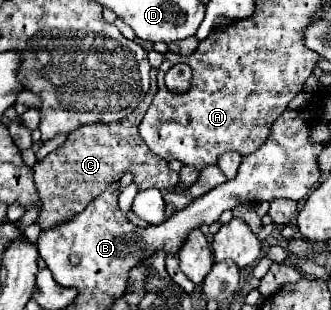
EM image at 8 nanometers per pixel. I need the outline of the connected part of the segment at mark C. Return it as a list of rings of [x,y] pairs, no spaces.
[[[152,68],[150,71],[151,87],[141,106],[133,110],[133,114],[125,116],[121,122],[111,122],[111,124],[85,124],[73,130],[63,146],[47,154],[43,160],[39,160],[33,168],[35,172],[35,186],[37,192],[43,200],[43,208],[39,214],[39,224],[41,228],[53,228],[55,224],[61,224],[69,220],[71,216],[79,214],[85,210],[85,206],[99,196],[113,180],[121,176],[113,168],[113,164],[133,164],[133,174],[135,182],[139,184],[141,190],[145,188],[157,188],[157,190],[171,190],[177,184],[179,174],[173,172],[167,166],[167,160],[159,158],[153,154],[147,144],[139,138],[139,122],[145,116],[151,100],[157,92],[157,75],[159,69]]]

